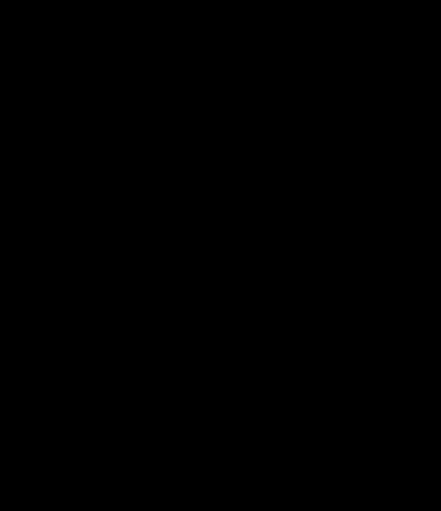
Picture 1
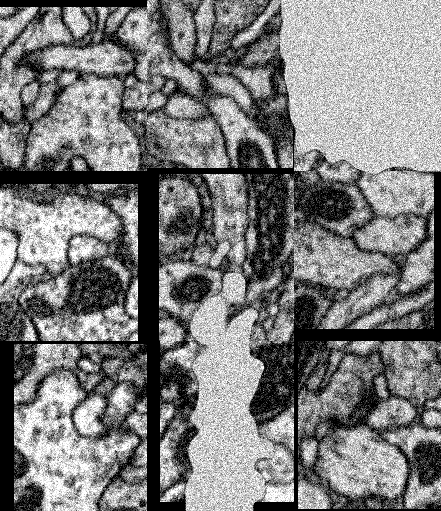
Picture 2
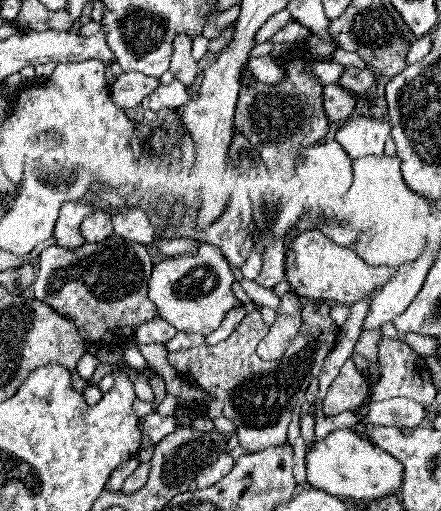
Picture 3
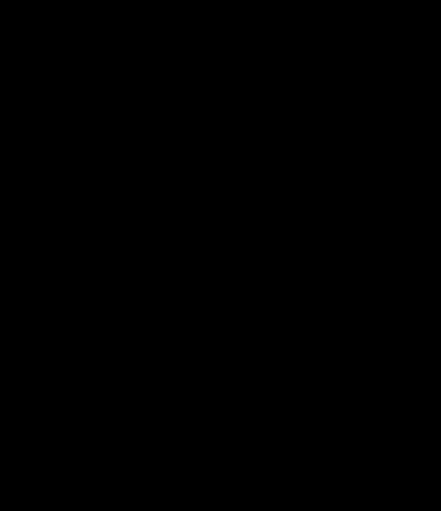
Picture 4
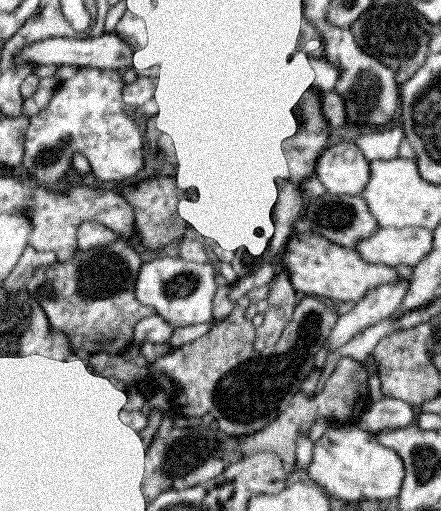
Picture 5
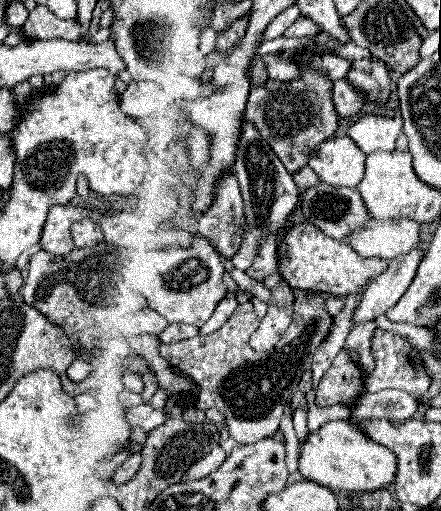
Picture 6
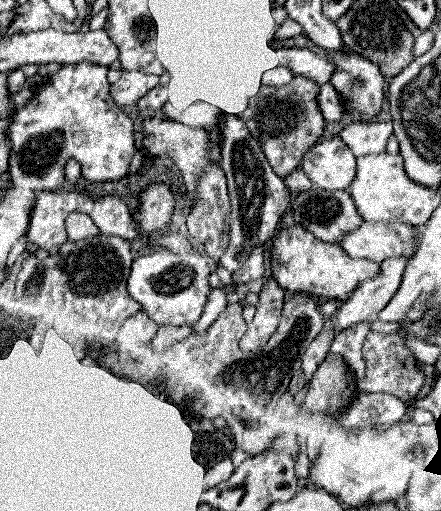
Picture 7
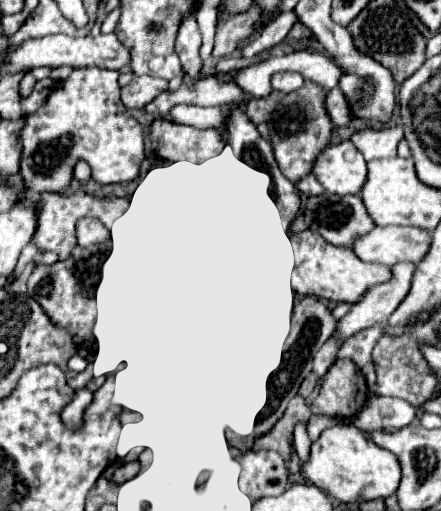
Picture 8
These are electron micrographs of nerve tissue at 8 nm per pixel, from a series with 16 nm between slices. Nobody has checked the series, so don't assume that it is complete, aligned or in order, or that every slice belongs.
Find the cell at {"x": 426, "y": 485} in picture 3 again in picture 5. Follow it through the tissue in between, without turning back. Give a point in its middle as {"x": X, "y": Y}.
{"x": 435, "y": 462}

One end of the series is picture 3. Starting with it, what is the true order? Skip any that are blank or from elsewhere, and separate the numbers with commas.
3, 6, 7, 8, 5, 2

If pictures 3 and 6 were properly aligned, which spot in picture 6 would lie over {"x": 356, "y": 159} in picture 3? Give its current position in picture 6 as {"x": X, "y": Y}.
{"x": 368, "y": 155}

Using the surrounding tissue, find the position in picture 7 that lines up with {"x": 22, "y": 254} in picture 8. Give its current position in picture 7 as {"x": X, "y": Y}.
{"x": 12, "y": 250}

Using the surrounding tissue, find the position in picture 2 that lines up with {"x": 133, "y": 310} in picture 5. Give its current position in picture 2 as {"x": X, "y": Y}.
{"x": 124, "y": 323}

